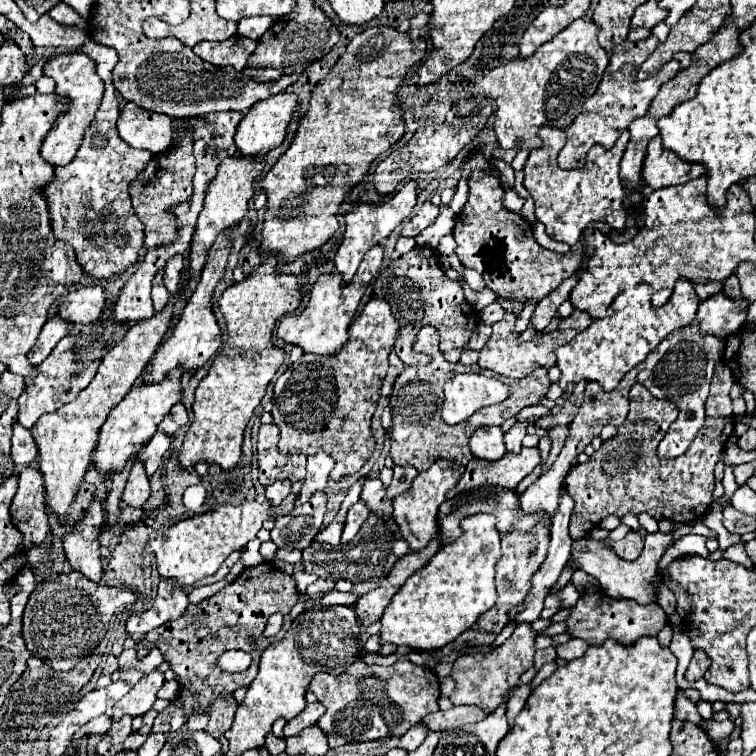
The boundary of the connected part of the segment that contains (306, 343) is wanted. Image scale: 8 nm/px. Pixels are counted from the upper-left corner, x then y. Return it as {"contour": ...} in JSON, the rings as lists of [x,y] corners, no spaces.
{"contour":[[[377,245],[375,249],[369,249],[365,253],[365,259],[361,261],[361,265],[359,265],[359,269],[357,269],[357,273],[355,273],[351,283],[341,285],[341,277],[337,273],[321,275],[315,281],[313,289],[311,289],[311,297],[309,297],[309,303],[303,309],[303,313],[285,315],[279,321],[277,337],[287,341],[287,343],[303,347],[305,353],[335,355],[341,349],[341,345],[347,341],[347,329],[349,329],[349,325],[351,325],[351,321],[355,317],[355,311],[357,311],[359,301],[361,301],[361,297],[365,293],[365,287],[369,285],[373,275],[379,271],[381,261],[383,261],[383,247]]]}

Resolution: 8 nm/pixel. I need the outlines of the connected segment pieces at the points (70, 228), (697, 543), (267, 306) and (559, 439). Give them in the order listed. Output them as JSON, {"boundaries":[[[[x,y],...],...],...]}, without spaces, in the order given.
{"boundaries":[[[[87,37],[81,51],[97,63],[97,73],[105,83],[105,95],[95,119],[85,131],[83,145],[79,147],[77,157],[69,165],[55,169],[57,179],[49,183],[43,193],[49,199],[55,237],[73,245],[77,261],[87,275],[105,279],[117,273],[125,273],[137,261],[139,249],[143,247],[143,223],[137,219],[131,207],[129,183],[141,169],[145,169],[153,153],[133,149],[119,137],[119,107],[111,79],[111,71],[117,65],[115,49],[107,49],[105,45],[99,45],[97,41],[91,41],[91,37]]],[[[685,535],[685,537],[681,537],[673,547],[669,547],[669,549],[665,551],[665,555],[663,555],[661,561],[659,561],[659,569],[665,569],[673,559],[681,557],[683,553],[709,555],[709,551],[707,551],[707,547],[705,547],[705,537],[703,537],[703,535]]],[[[271,263],[269,269],[257,267],[241,283],[231,285],[219,299],[219,311],[227,323],[227,341],[213,359],[209,373],[195,389],[193,423],[177,457],[183,469],[197,463],[215,463],[223,469],[237,465],[243,429],[285,359],[285,351],[273,345],[273,329],[279,317],[299,307],[301,293],[293,275],[279,275],[273,267],[275,263]]],[[[553,427],[553,429],[551,429],[549,435],[551,435],[551,439],[553,439],[553,445],[551,445],[551,453],[549,453],[549,457],[547,457],[545,465],[543,465],[543,471],[547,471],[547,469],[553,465],[553,461],[557,459],[559,451],[563,449],[563,443],[565,443],[567,433],[569,433],[567,427]]]]}

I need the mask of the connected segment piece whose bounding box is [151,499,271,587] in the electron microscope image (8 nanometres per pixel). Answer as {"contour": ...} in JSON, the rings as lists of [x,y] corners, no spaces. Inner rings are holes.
{"contour":[[[267,499],[245,501],[241,505],[227,503],[169,527],[161,537],[151,541],[151,549],[157,557],[157,571],[161,573],[161,577],[175,579],[183,587],[217,573],[217,569],[229,557],[229,553],[243,549],[251,539],[255,539],[263,521],[271,517],[269,509],[271,503]]]}

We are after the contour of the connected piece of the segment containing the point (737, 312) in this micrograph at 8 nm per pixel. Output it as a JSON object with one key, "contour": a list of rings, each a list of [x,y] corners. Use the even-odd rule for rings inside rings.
{"contour":[[[719,293],[701,301],[695,323],[701,333],[711,333],[717,339],[727,339],[731,333],[737,333],[743,327],[747,307],[747,301],[743,301],[743,305],[735,305],[725,293]]]}

